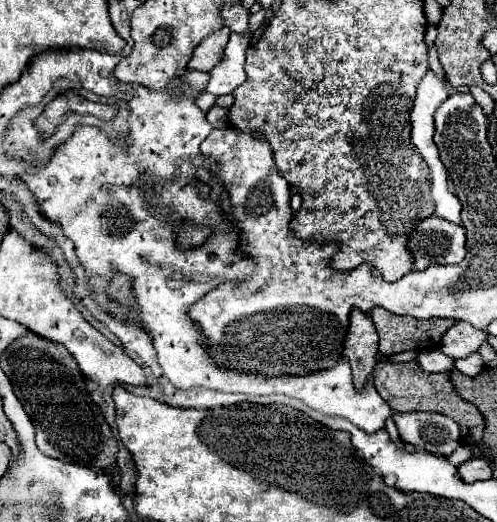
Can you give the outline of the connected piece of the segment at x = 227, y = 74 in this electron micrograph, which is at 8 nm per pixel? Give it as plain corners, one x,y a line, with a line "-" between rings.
231,32
231,38
225,46
223,60
211,70
211,80
207,84
207,92
221,96
231,94
237,86
245,82
245,50
249,46
249,40
245,36
239,36

